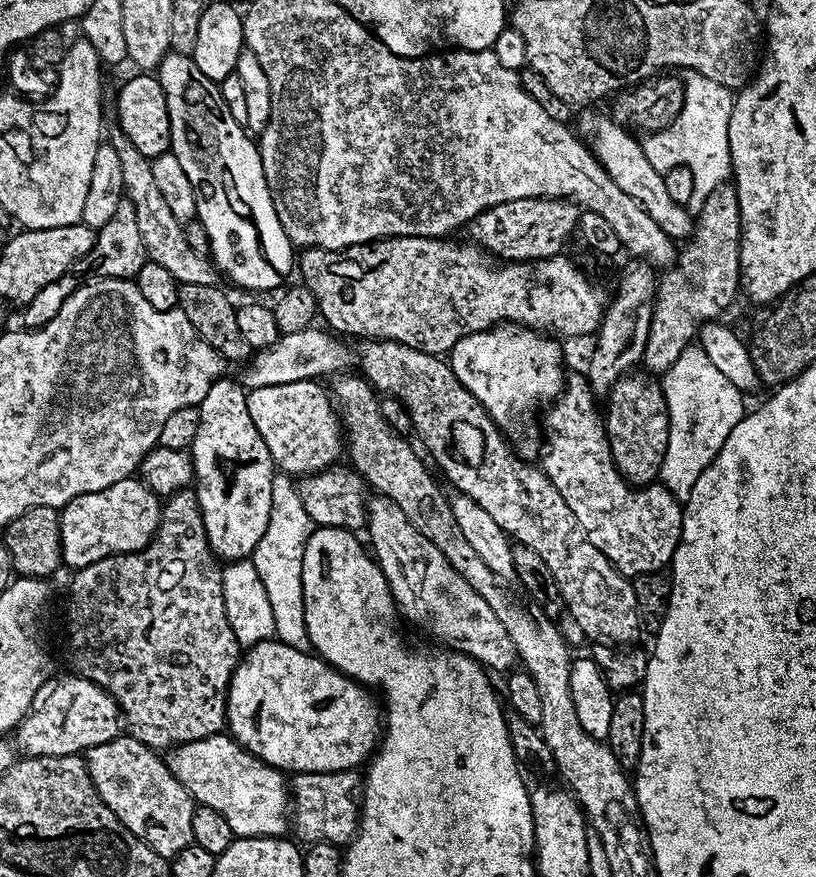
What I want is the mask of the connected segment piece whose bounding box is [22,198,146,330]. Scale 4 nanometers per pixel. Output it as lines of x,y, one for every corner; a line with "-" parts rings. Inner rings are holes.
128,199
118,202
118,210
114,210
110,222
106,222
106,226
102,226
96,233
96,244
87,252
81,260
76,261
74,272
84,277
72,276
73,274
65,274
58,277
54,282
50,282
50,286
42,286
42,290
38,290
38,294
34,294
34,298
29,304
23,305
25,329
31,330
40,328
46,322
50,322
50,318
54,318
54,314
58,314
58,310
62,310
62,302
66,302
66,298
70,298
80,287
81,278
99,278
102,280
126,280
134,278
138,274
138,270
142,270
142,266
146,263
144,247
142,246
142,233
138,230
138,220
134,218
134,208

